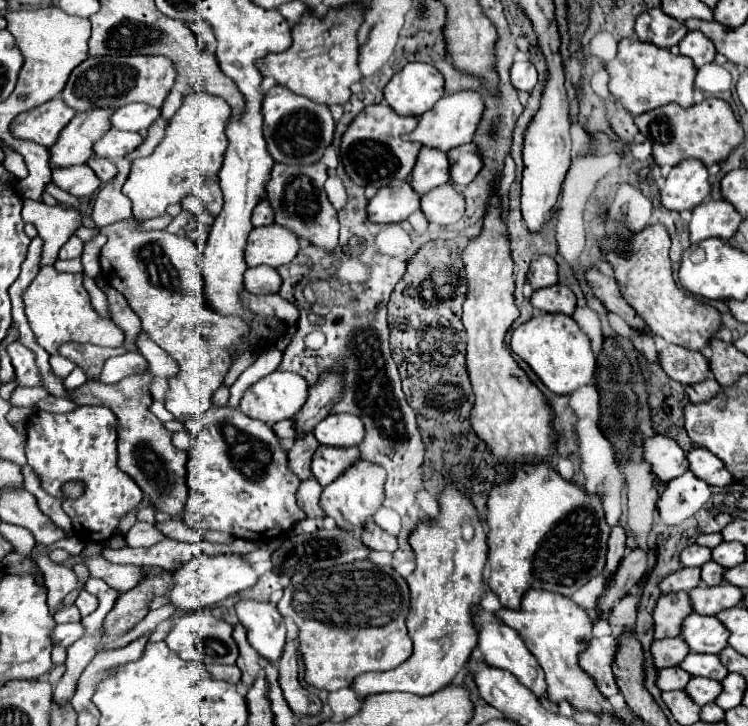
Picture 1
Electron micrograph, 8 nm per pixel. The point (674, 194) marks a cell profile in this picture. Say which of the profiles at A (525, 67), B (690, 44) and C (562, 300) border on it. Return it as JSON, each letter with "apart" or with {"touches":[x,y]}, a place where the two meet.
{"A":"apart","B":"apart","C":"apart"}

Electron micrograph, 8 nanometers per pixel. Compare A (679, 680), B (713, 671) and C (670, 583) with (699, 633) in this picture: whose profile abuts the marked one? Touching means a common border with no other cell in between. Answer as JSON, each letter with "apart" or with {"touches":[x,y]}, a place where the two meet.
{"A":"apart","B":{"touches":[703,652]},"C":"apart"}

